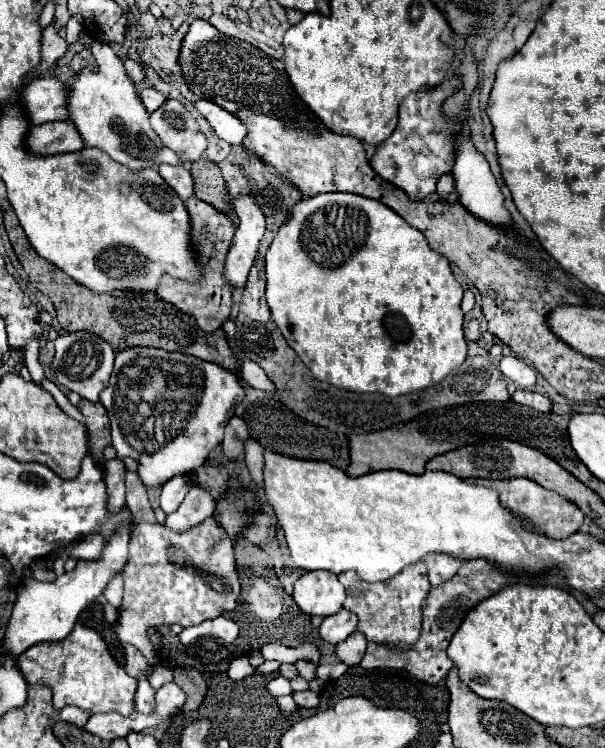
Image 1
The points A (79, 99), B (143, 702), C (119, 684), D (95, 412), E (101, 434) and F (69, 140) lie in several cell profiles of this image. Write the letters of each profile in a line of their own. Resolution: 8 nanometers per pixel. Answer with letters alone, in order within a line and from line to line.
A
B
C
D E
F

